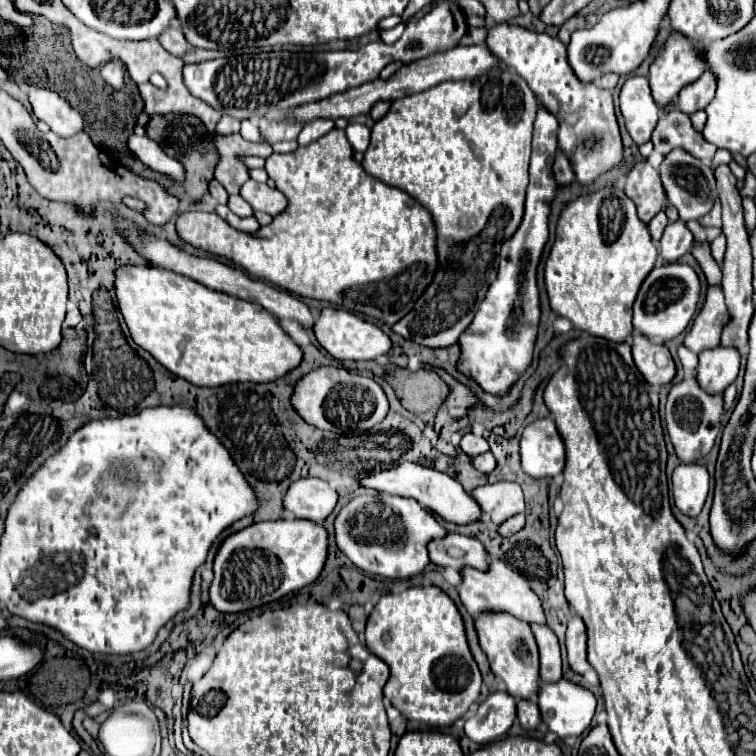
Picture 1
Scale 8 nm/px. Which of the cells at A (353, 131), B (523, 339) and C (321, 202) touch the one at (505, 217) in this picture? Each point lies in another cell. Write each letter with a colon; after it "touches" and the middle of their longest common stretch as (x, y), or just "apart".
A: touches (369, 140)
B: touches (514, 230)
C: touches (432, 223)

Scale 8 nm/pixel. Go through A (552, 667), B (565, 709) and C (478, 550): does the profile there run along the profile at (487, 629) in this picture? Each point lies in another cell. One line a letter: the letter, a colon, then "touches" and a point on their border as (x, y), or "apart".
A: touches (537, 650)
B: touches (538, 689)
C: apart

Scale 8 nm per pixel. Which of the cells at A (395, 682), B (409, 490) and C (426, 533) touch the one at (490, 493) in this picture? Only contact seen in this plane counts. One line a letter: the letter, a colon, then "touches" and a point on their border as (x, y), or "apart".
A: apart
B: touches (475, 501)
C: apart

